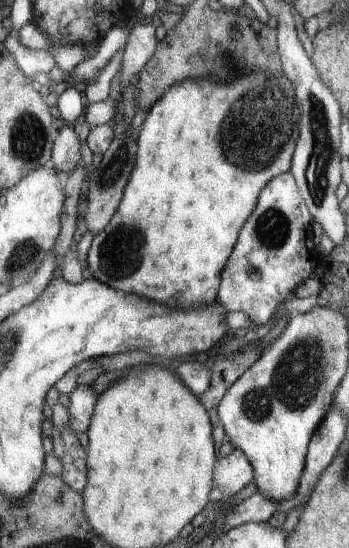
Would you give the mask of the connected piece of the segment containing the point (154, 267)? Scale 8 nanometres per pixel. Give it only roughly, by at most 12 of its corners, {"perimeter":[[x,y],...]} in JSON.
{"perimeter":[[195,79],[144,115],[86,267],[211,306],[290,169],[293,84]]}

